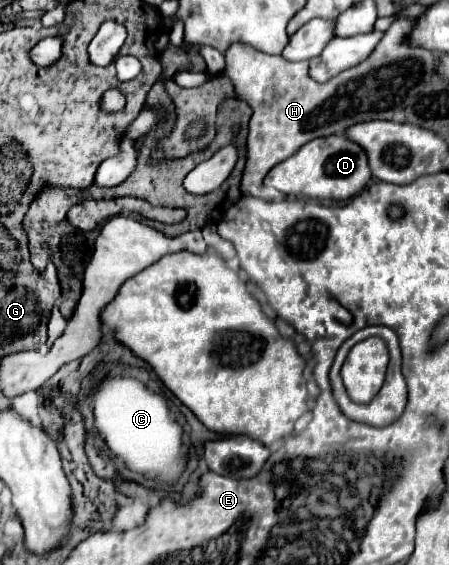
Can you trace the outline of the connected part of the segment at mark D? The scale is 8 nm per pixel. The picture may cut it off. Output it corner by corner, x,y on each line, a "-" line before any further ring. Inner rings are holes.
331,135
327,139
313,139
305,143
295,155
287,157
263,179
267,187
275,187
285,195
305,195
309,199
333,199
345,201
359,193
371,177
365,151
343,135

